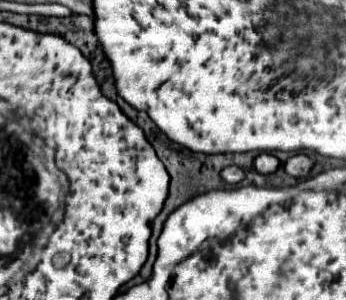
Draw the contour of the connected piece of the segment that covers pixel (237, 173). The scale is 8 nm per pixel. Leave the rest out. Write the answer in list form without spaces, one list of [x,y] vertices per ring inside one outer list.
[[[228,166],[224,168],[224,174],[222,178],[228,182],[228,184],[238,184],[244,180],[244,170],[240,166]]]

